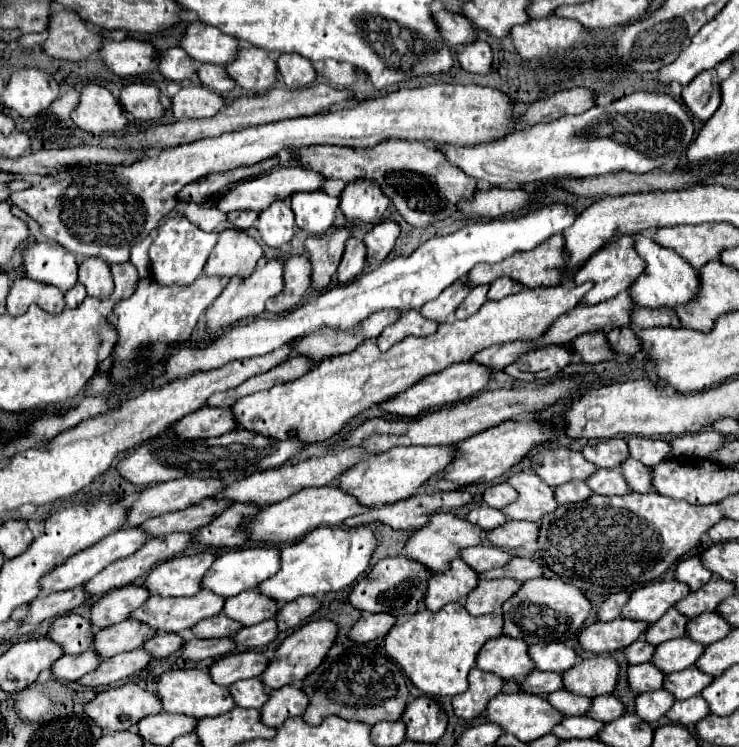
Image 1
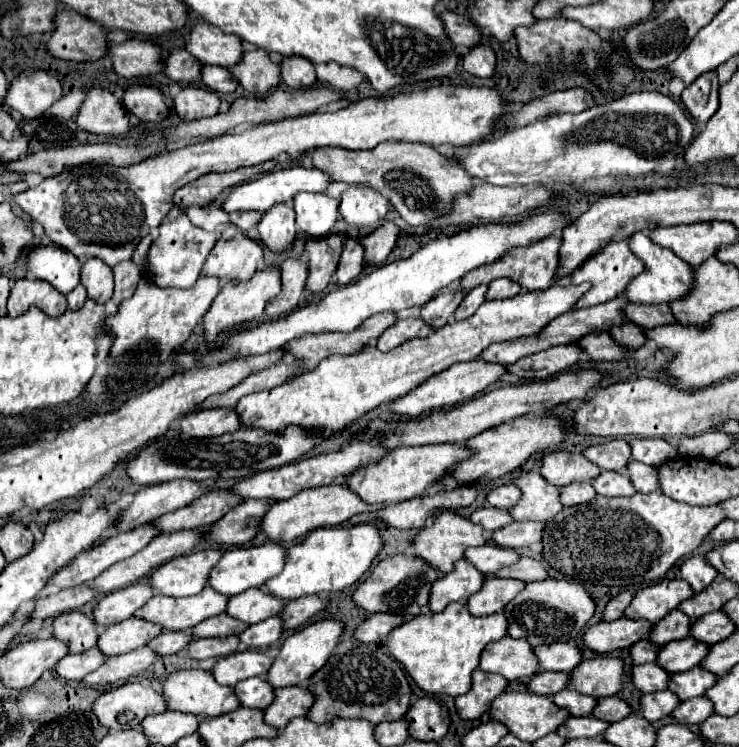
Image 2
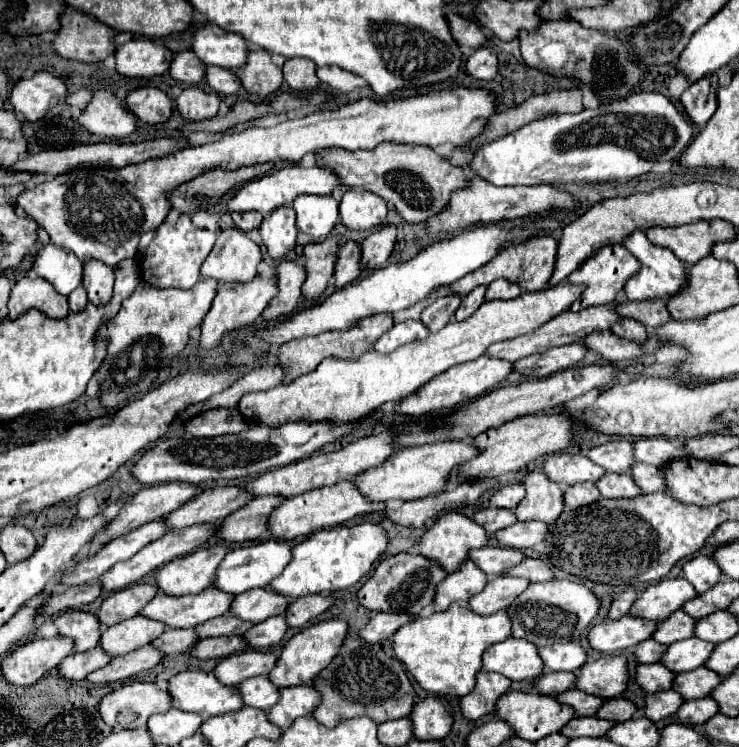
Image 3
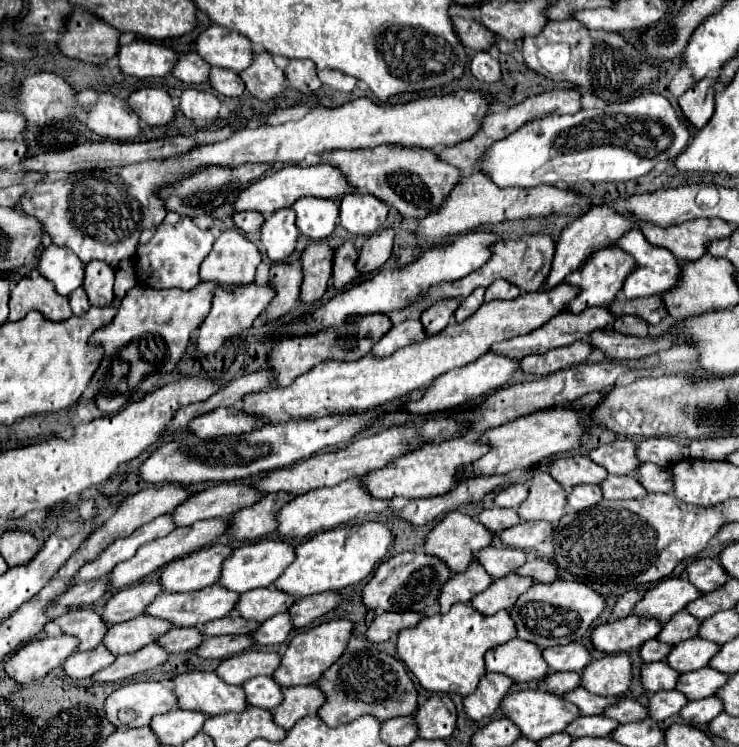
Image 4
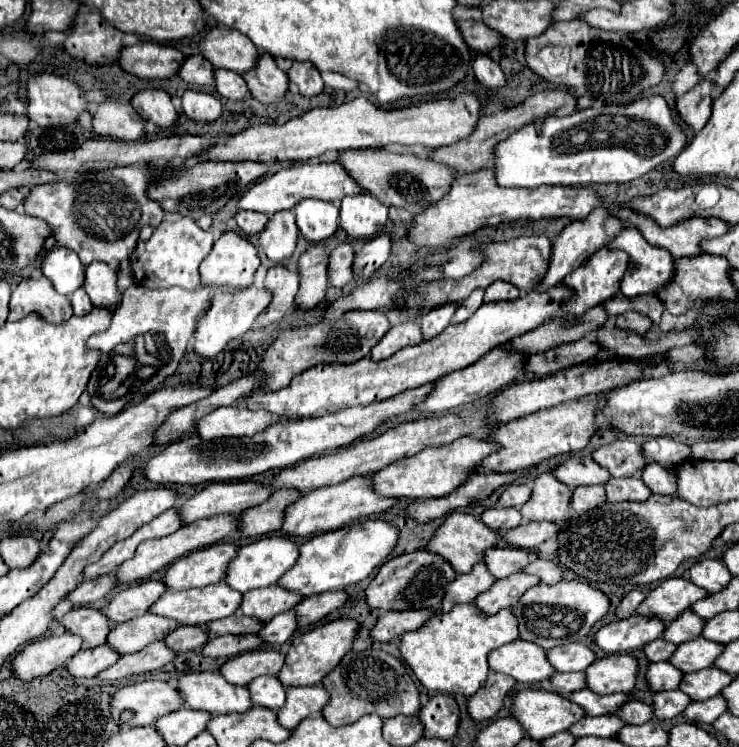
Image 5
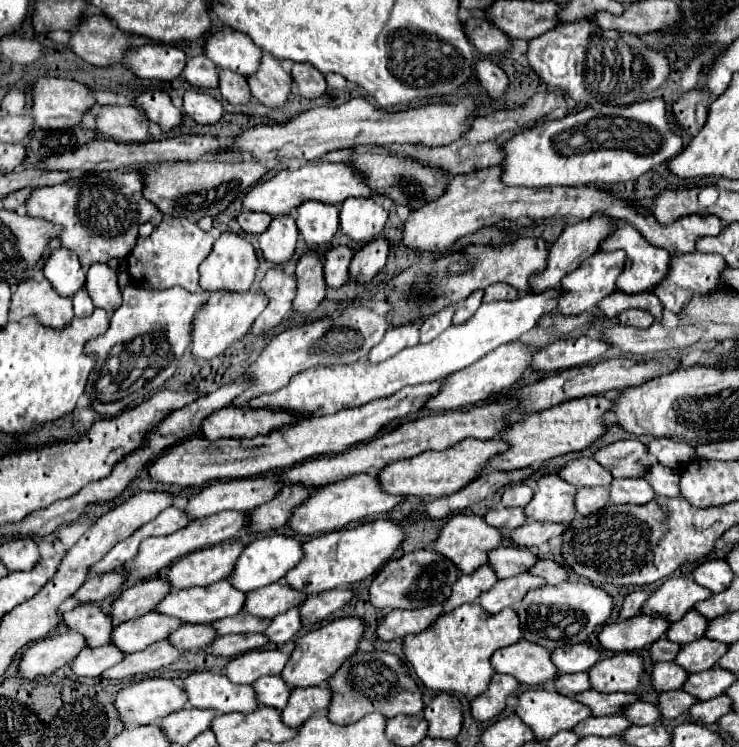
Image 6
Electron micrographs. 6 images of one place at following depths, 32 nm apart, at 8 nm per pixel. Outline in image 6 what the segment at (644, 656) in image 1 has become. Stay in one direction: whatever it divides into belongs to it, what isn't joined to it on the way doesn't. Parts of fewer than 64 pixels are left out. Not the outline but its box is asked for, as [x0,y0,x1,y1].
[648,638,680,662]

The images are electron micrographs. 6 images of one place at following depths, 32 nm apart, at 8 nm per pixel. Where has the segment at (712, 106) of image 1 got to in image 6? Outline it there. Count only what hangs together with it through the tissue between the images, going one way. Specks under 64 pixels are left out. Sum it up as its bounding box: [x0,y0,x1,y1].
[672,88,708,134]

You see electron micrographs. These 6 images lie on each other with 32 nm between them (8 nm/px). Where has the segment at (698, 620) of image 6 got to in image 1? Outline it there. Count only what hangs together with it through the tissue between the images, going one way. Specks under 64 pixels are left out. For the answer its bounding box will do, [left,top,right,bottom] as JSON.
[644,608,686,646]

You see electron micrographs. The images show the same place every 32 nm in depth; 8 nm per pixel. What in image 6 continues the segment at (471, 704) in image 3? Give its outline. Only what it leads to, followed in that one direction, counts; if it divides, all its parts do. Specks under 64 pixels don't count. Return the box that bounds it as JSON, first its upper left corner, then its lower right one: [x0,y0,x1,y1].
[470,674,518,722]

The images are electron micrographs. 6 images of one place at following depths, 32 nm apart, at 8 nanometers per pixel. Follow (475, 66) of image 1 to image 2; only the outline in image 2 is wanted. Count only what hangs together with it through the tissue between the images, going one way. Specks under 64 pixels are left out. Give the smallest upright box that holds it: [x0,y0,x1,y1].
[460,42,496,78]

